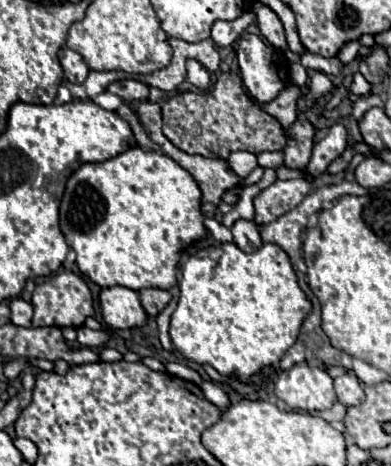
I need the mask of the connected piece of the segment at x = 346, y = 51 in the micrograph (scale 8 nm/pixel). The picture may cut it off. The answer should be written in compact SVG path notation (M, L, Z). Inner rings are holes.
M358 40L346 43L339 51L338 57L343 64L349 64L357 59L357 53L361 47Z

